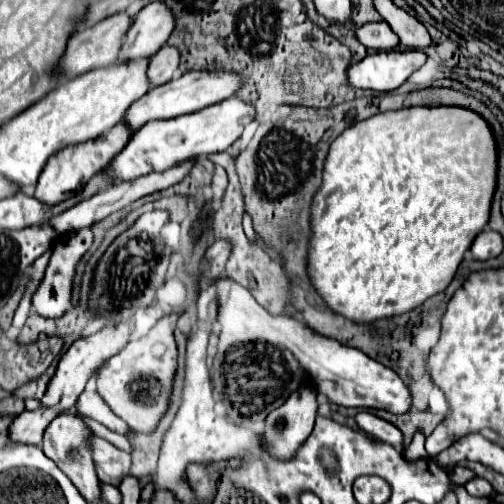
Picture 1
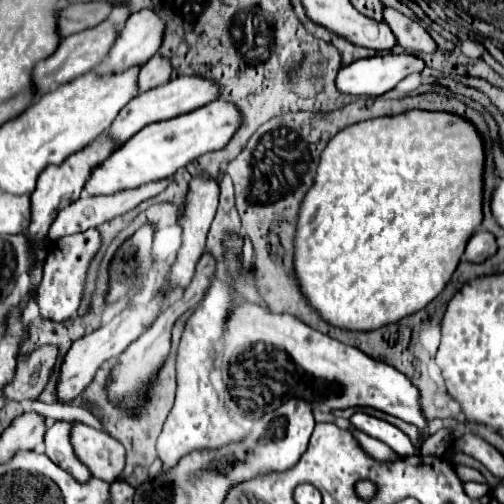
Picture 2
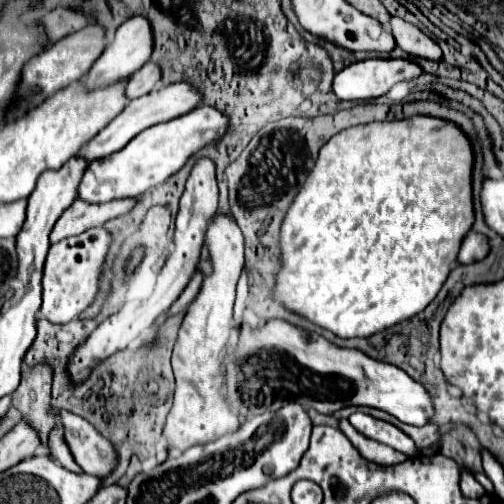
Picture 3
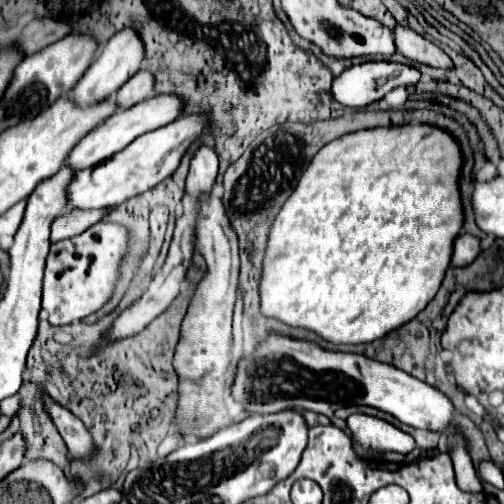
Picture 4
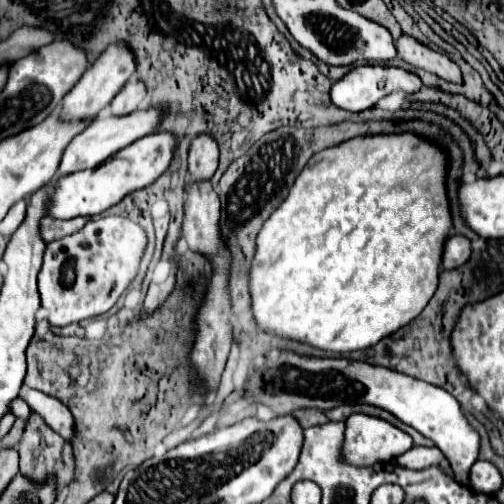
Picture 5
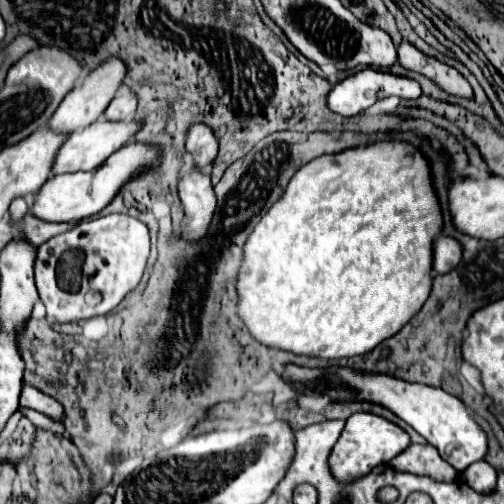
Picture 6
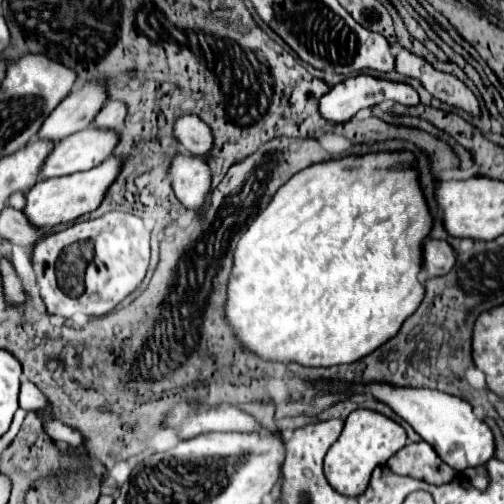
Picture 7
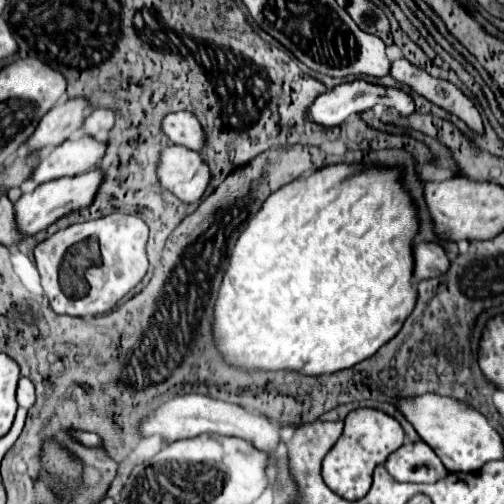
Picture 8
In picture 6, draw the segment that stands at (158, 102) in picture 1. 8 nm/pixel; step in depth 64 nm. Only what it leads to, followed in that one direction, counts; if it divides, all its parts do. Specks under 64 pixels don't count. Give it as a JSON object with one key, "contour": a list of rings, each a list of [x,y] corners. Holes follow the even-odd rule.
{"contour":[[[100,118],[100,120],[96,120],[96,124],[90,124],[88,128],[82,128],[80,132],[72,132],[54,158],[52,174],[66,174],[66,172],[98,168],[110,154],[114,154],[128,140],[132,140],[132,136],[138,128],[140,128],[140,124],[136,124],[136,122],[108,122],[108,120]]]}

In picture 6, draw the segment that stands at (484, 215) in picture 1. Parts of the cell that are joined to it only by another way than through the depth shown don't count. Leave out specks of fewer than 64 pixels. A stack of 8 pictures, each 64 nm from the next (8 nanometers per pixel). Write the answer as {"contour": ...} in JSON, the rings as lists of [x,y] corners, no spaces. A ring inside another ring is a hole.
{"contour":[[[378,142],[372,146],[360,146],[344,150],[340,154],[328,154],[314,158],[310,164],[302,166],[292,180],[288,182],[284,194],[276,204],[262,216],[262,220],[250,232],[242,248],[242,264],[236,278],[236,296],[238,296],[238,318],[248,328],[250,336],[266,348],[286,350],[298,356],[312,356],[320,360],[340,360],[360,354],[368,354],[380,342],[394,336],[426,302],[432,286],[432,242],[442,230],[442,214],[432,190],[430,168],[426,158],[406,142]]]}

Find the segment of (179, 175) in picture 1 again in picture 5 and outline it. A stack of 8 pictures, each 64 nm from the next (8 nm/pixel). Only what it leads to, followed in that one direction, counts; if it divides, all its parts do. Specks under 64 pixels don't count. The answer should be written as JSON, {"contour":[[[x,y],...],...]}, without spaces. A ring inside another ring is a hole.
{"contour":[[[42,218],[40,220],[40,236],[44,242],[58,240],[62,236],[78,232],[90,218],[72,218],[72,220],[52,220],[52,218]]]}

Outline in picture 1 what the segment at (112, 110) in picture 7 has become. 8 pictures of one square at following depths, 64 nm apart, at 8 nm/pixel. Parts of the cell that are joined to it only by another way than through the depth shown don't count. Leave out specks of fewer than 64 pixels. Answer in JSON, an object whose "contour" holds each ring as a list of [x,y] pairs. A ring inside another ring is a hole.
{"contour":[[[172,46],[160,48],[150,58],[150,64],[148,64],[146,76],[148,76],[150,88],[156,88],[160,84],[170,82],[176,76],[176,70],[178,70],[178,50]]]}

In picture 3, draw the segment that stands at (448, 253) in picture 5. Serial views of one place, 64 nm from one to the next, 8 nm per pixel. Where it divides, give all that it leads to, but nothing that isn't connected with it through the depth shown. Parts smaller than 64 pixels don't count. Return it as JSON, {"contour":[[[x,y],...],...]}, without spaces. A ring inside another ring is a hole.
{"contour":[[[468,232],[462,240],[460,252],[458,252],[458,262],[460,264],[472,264],[482,260],[488,254],[488,238],[476,232]]]}

